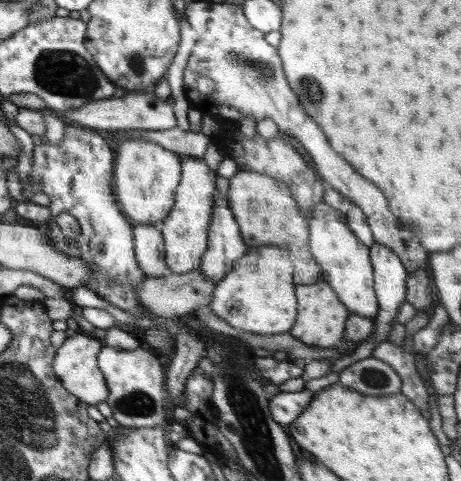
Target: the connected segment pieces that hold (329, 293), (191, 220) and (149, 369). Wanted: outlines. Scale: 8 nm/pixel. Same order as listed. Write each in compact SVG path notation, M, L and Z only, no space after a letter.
M325 279L316 284L301 285L296 288L300 292L300 320L296 320L296 328L289 332L294 338L311 347L318 347L320 350L337 346L344 340L346 322L350 318L347 305L343 303Z
M186 157L183 163L183 180L175 192L175 205L171 215L159 226L165 242L167 273L184 275L197 270L207 250L211 219L215 209L216 174L200 157Z
M105 346L99 352L99 368L107 379L109 395L105 400L112 409L112 418L122 427L148 427L162 424L164 412L164 370L150 350L120 349Z

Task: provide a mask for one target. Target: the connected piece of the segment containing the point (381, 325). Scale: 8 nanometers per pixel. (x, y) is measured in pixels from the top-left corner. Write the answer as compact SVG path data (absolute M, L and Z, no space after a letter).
M377 242L370 246L370 257L371 263L375 265L376 296L379 296L380 303L379 315L375 316L373 320L373 324L375 324L375 332L367 341L358 344L354 352L337 359L330 366L330 372L338 372L340 374L342 370L349 365L370 357L376 346L381 342L386 341L386 336L390 334L392 323L397 320L400 307L404 304L404 298L406 298L406 274L408 274L408 272L406 272L407 269L403 264L401 257L397 253L392 252L392 249L388 248L387 245L378 244Z

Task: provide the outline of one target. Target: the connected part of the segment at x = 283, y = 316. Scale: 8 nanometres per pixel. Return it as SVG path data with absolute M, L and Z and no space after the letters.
M264 246L252 250L243 256L244 260L235 262L236 268L227 272L220 283L215 284L213 297L209 307L215 315L222 317L228 324L240 328L246 336L249 334L282 334L288 332L296 320L296 296L294 296L294 282L292 282L292 258L288 249Z

